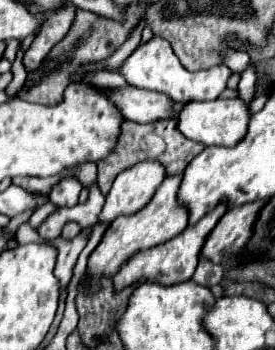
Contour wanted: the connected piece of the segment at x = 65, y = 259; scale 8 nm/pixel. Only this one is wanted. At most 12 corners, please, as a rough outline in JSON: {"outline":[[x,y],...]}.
{"outline":[[83,228],[83,238],[55,238],[55,276],[67,288],[75,262],[87,244],[91,228]]}

